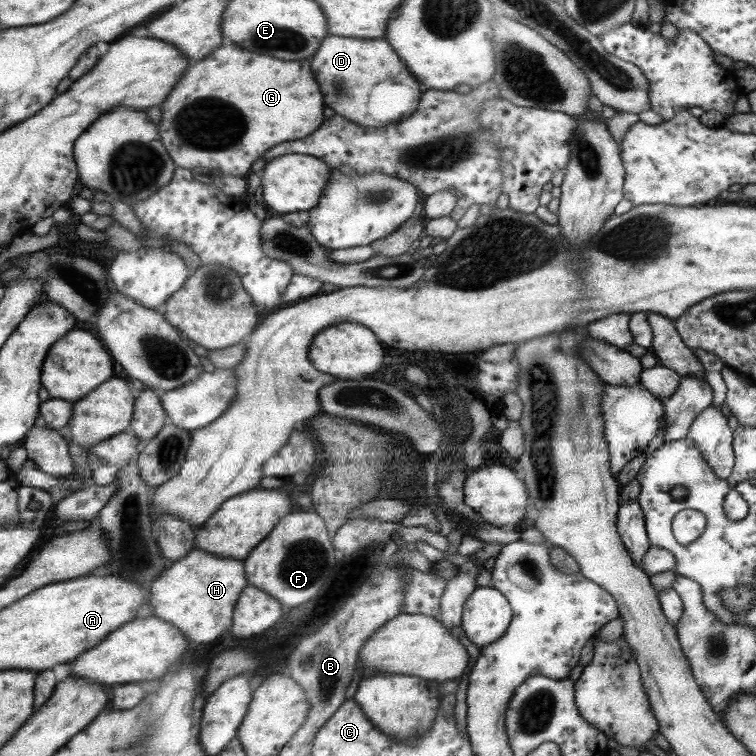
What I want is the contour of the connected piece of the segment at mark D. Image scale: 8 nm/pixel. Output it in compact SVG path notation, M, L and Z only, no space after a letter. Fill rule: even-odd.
M328 36L328 40L324 40L324 48L320 48L320 52L316 52L312 58L312 68L316 68L320 88L324 88L324 96L328 96L328 108L360 126L386 127L388 123L397 124L410 114L415 114L418 100L423 98L420 84L412 78L404 62L394 54L386 40ZM380 82L384 82L384 88L376 92L374 106L370 94Z

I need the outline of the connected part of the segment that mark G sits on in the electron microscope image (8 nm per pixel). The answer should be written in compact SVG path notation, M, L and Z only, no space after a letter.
M224 38L224 44L188 68L188 76L180 80L180 88L168 95L162 103L162 121L158 124L160 134L164 134L163 144L175 165L180 168L208 168L220 170L224 175L242 176L250 166L270 148L282 144L284 140L300 140L318 130L324 122L324 100L320 88L310 72L310 62L286 62L272 56L242 50L234 42Z

